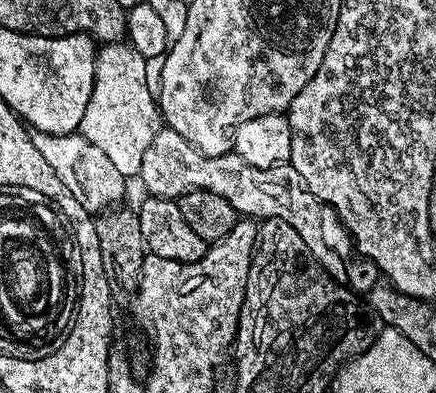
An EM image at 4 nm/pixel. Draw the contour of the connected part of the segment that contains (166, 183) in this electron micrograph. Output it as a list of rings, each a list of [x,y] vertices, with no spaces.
[[[160,128],[157,136],[153,136],[153,144],[149,144],[145,152],[145,160],[141,160],[137,178],[143,181],[146,193],[152,198],[179,200],[193,190],[214,190],[217,196],[229,200],[229,204],[233,204],[240,215],[255,220],[280,218],[290,233],[305,240],[305,248],[309,248],[311,255],[323,265],[324,272],[330,278],[342,283],[359,282],[363,278],[361,267],[351,266],[347,270],[346,260],[323,239],[324,207],[313,196],[305,180],[301,180],[301,172],[297,172],[290,164],[253,168],[253,164],[241,160],[241,156],[234,152],[207,158],[200,150],[193,148],[193,144],[189,144],[181,132]]]

